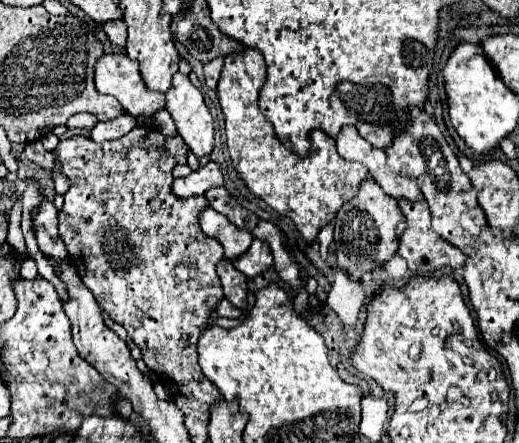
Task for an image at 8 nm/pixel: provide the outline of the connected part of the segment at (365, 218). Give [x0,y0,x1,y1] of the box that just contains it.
[335,179,405,279]

